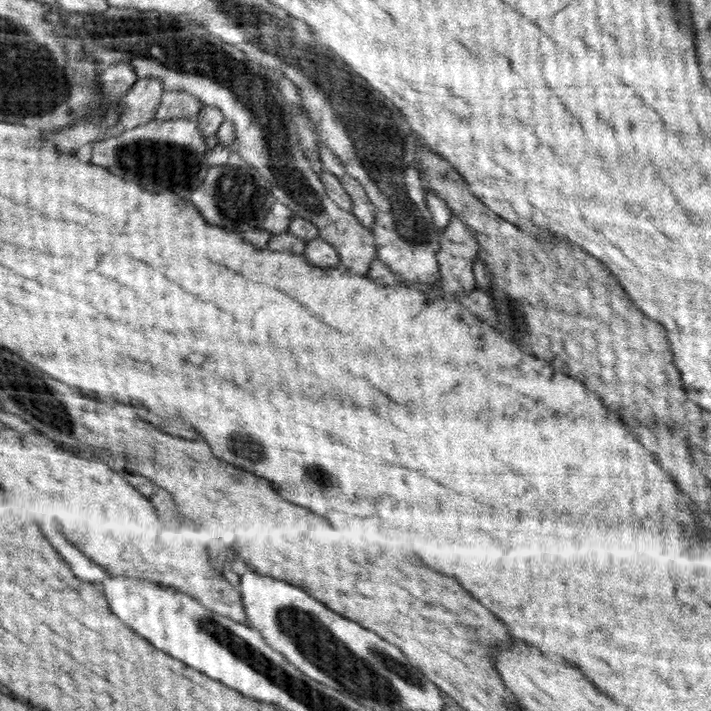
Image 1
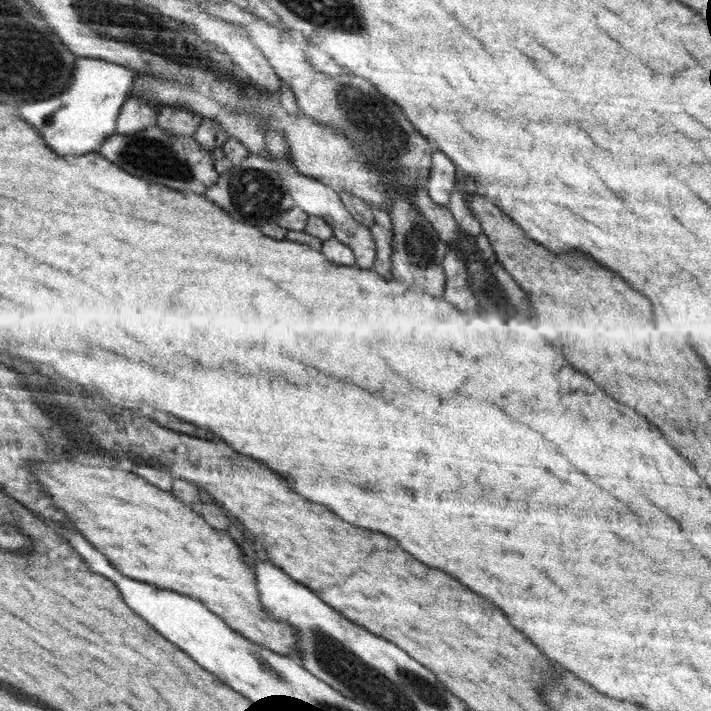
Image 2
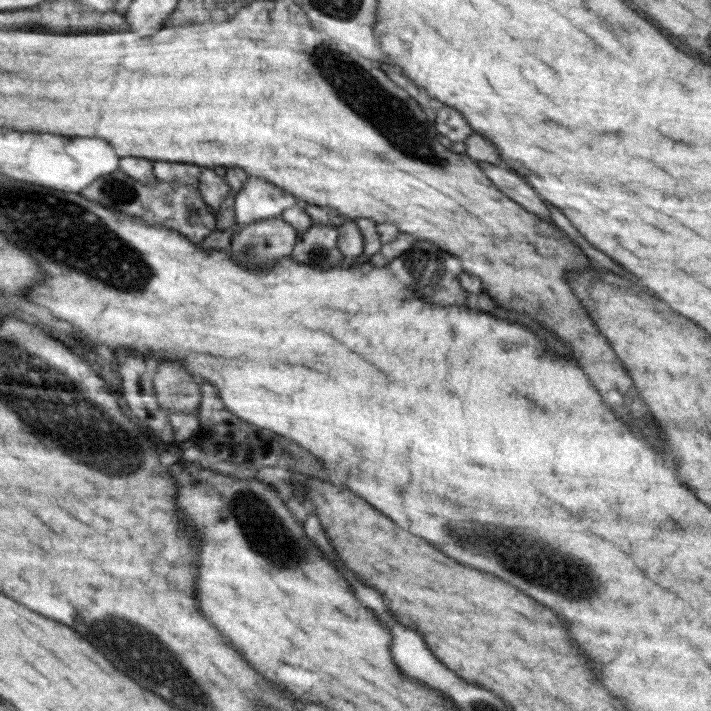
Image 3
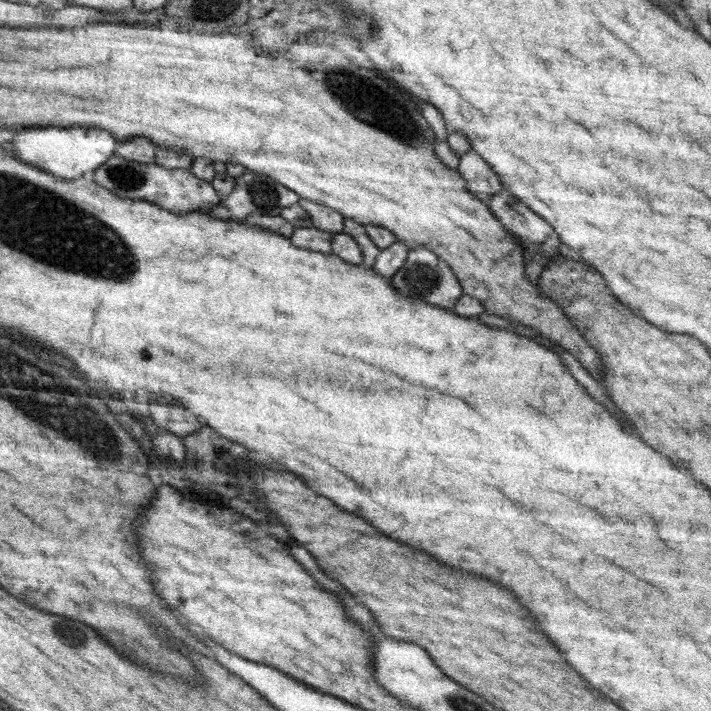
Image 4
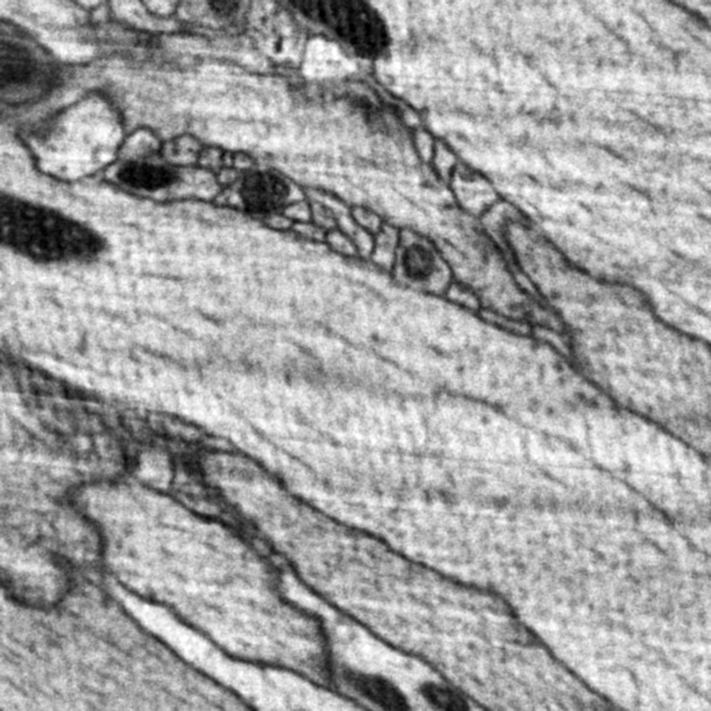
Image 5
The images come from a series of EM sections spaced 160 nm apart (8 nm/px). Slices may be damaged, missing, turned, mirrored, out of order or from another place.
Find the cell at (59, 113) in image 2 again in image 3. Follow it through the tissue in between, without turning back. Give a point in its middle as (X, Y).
(38, 159)

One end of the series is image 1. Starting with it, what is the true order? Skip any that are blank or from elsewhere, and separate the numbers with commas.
1, 2, 5, 4, 3

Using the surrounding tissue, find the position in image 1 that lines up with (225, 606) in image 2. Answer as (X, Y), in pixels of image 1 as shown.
(220, 605)

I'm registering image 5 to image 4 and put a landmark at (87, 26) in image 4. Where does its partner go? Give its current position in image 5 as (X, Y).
(96, 47)

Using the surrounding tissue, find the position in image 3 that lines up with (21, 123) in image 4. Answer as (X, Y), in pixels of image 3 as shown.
(24, 133)

